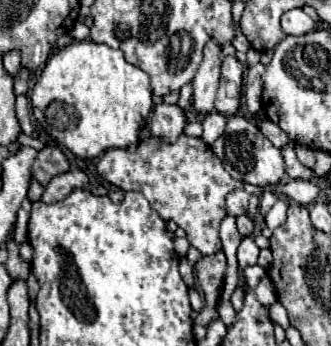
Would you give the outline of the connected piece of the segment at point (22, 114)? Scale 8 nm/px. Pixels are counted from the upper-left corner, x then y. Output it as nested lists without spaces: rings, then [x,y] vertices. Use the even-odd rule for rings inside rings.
[[[18,95],[16,97],[16,117],[20,121],[20,127],[22,127],[22,133],[26,135],[32,135],[32,121],[30,121],[30,107],[28,107],[28,99],[26,95]]]

